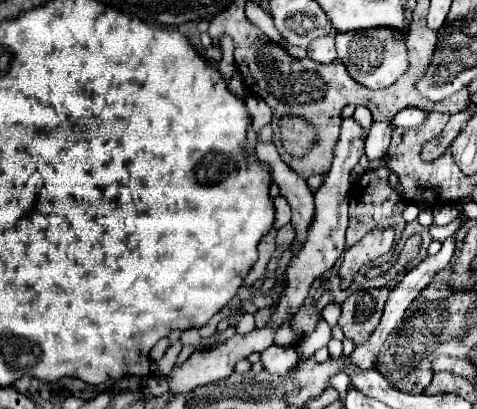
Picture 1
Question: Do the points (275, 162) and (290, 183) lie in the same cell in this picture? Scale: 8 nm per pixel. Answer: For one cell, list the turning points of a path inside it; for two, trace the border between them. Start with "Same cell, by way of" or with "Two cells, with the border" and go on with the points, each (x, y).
Same cell, by way of (280, 173)

